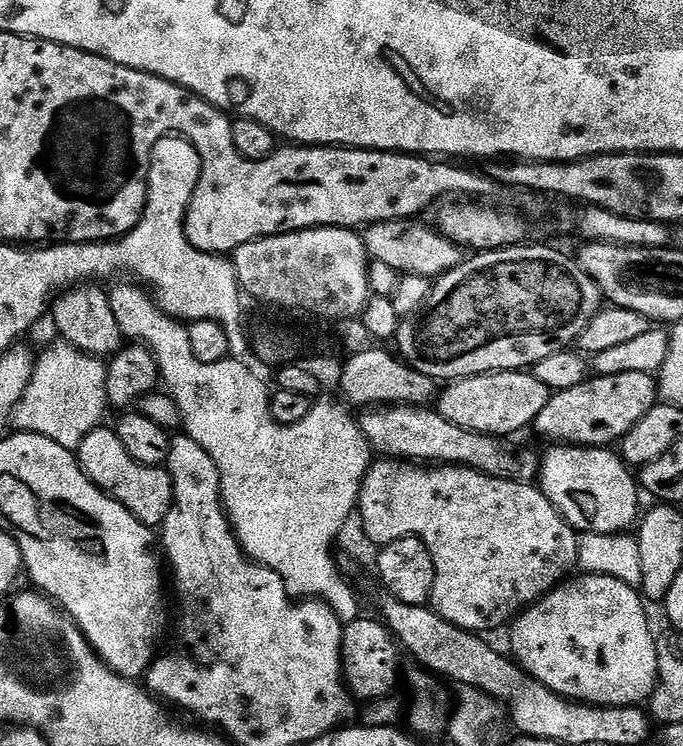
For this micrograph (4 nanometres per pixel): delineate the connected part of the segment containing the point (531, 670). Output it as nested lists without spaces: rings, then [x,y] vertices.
[[[587,574],[577,575],[577,580],[573,578],[565,579],[556,585],[547,596],[536,601],[531,608],[525,608],[519,616],[516,617],[511,625],[512,631],[512,648],[514,659],[529,676],[542,686],[546,686],[550,691],[557,692],[560,696],[565,696],[568,700],[578,700],[581,704],[601,704],[604,708],[610,706],[640,706],[651,697],[652,691],[656,688],[656,675],[658,674],[658,654],[656,653],[657,637],[652,636],[652,628],[648,625],[648,616],[644,613],[646,607],[645,601],[642,599],[641,593],[635,587],[632,588],[627,579],[610,578],[609,576],[590,576]]]

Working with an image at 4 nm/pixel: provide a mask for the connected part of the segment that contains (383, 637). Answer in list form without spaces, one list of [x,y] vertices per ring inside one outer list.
[[[361,618],[347,621],[344,625],[342,642],[344,682],[348,686],[349,693],[360,702],[382,700],[385,696],[393,695],[397,691],[396,679],[400,676],[402,652],[397,645],[396,637],[392,635],[387,624],[376,620]]]

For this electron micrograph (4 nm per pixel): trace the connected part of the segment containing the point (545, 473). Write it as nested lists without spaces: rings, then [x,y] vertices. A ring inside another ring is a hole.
[[[552,446],[548,453],[543,453],[540,461],[538,487],[545,498],[560,511],[564,521],[577,533],[583,534],[624,534],[637,523],[642,508],[639,508],[641,489],[633,469],[611,447],[582,448],[579,446]]]

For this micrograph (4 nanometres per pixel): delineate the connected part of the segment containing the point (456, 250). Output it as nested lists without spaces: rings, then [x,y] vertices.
[[[419,219],[391,220],[369,224],[363,229],[364,245],[369,257],[378,262],[387,262],[394,270],[405,276],[435,278],[458,267],[466,259],[460,245],[455,244],[432,225],[420,224]]]

